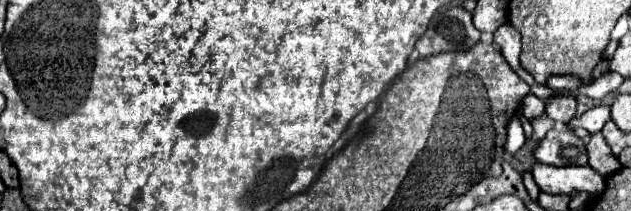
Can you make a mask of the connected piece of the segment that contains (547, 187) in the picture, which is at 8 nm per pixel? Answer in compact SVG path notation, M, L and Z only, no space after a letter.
M533 163L533 179L543 193L571 193L575 189L601 193L601 175L591 167L553 167L545 163Z

